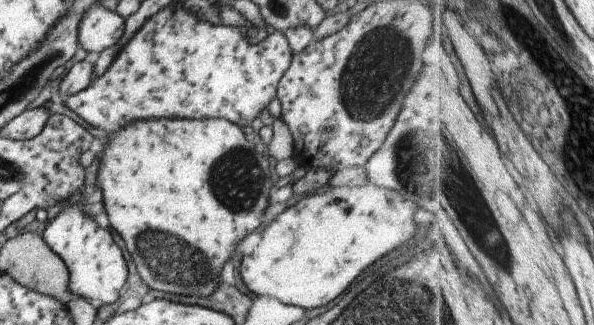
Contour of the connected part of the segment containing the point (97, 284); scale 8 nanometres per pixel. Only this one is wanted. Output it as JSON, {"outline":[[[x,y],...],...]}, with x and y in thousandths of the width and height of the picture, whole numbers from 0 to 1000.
{"outline":[[[130,606],[106,637],[101,662],[86,677],[72,714],[79,760],[106,800],[116,837],[116,895],[130,914],[140,914],[158,938],[194,932],[209,902],[215,855],[215,828],[207,772],[190,738],[180,705],[163,698],[160,668],[150,674],[143,655],[143,628]]]}

